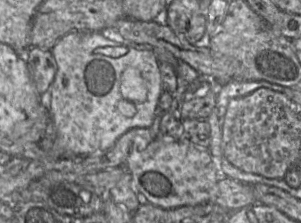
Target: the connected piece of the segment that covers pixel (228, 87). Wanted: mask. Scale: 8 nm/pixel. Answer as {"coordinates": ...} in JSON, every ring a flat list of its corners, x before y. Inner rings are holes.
{"coordinates":[[232,79,217,87,216,111,223,133,224,116,229,101,233,98,246,96,259,88,268,88,276,92,284,93,284,87,267,81,243,81]]}

